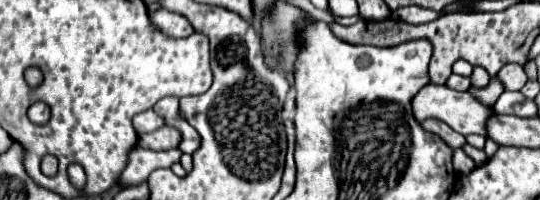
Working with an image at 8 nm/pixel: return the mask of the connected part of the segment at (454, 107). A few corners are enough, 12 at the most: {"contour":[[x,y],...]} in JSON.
{"contour":[[425,85],[413,117],[439,119],[461,135],[483,135],[483,107],[447,85]]}

